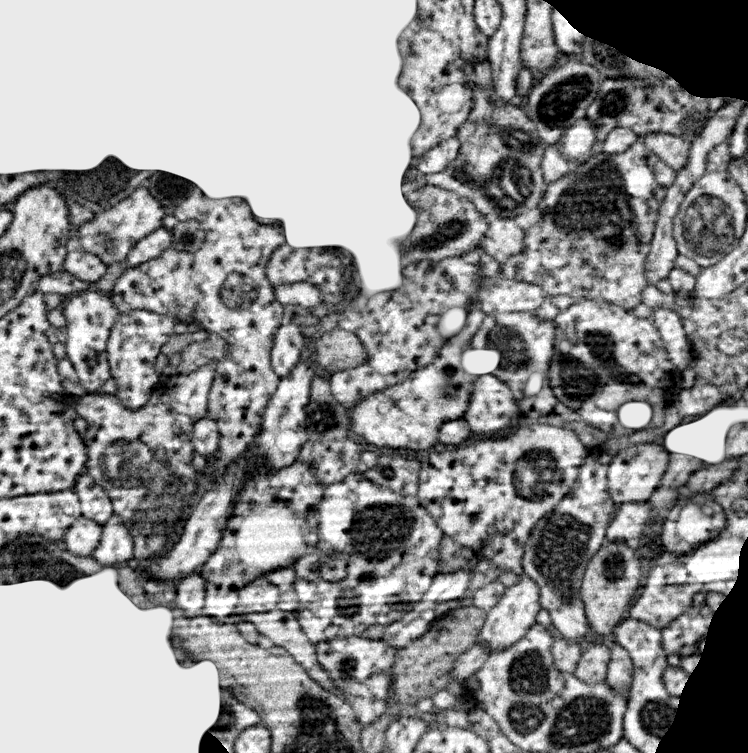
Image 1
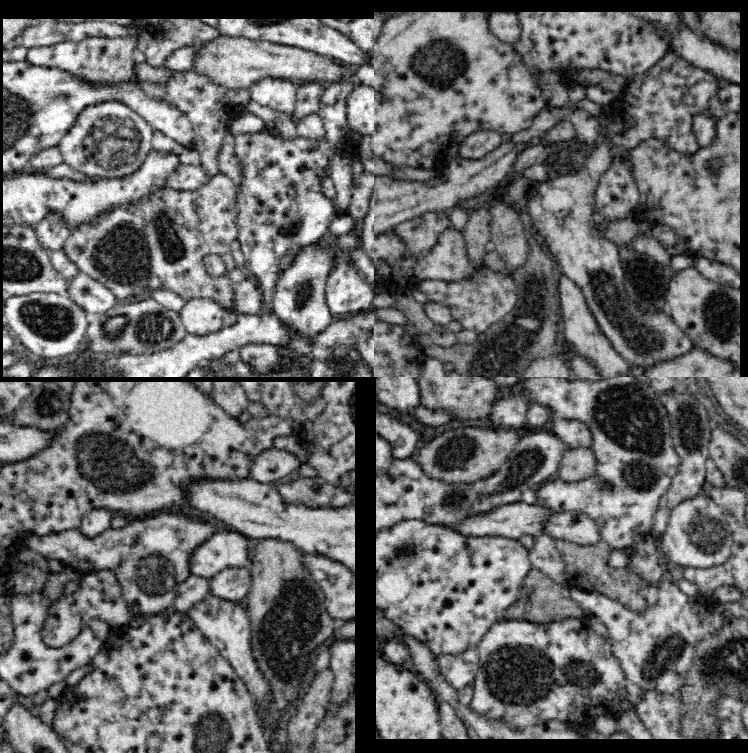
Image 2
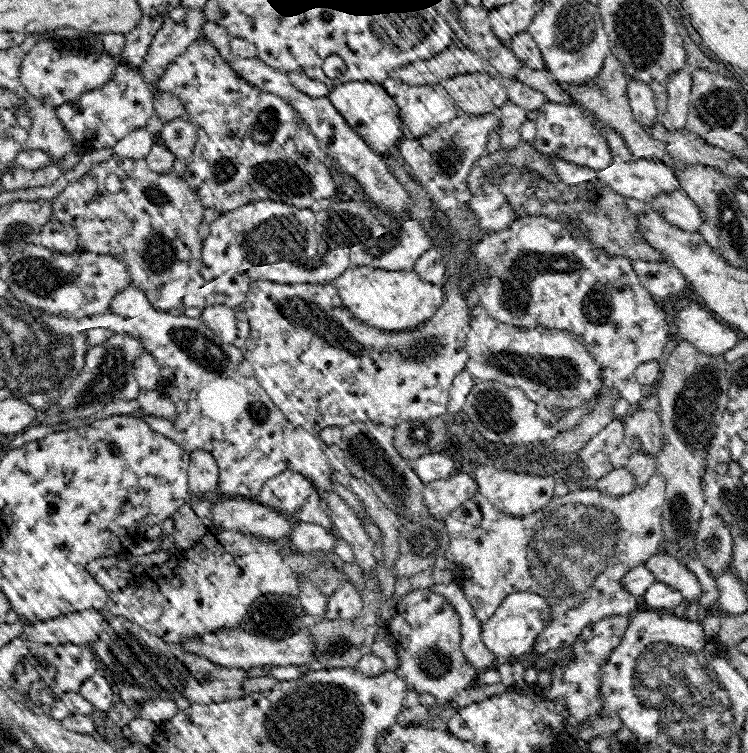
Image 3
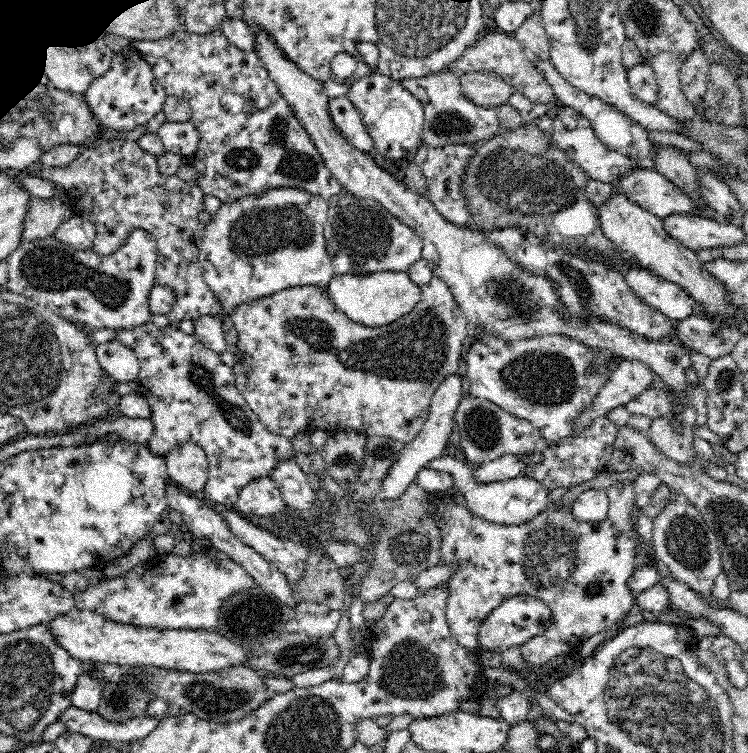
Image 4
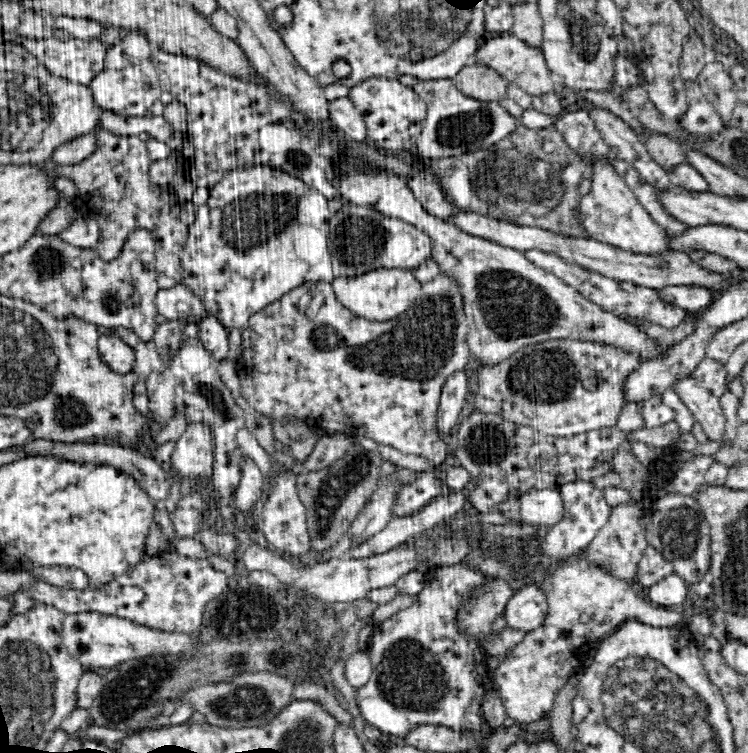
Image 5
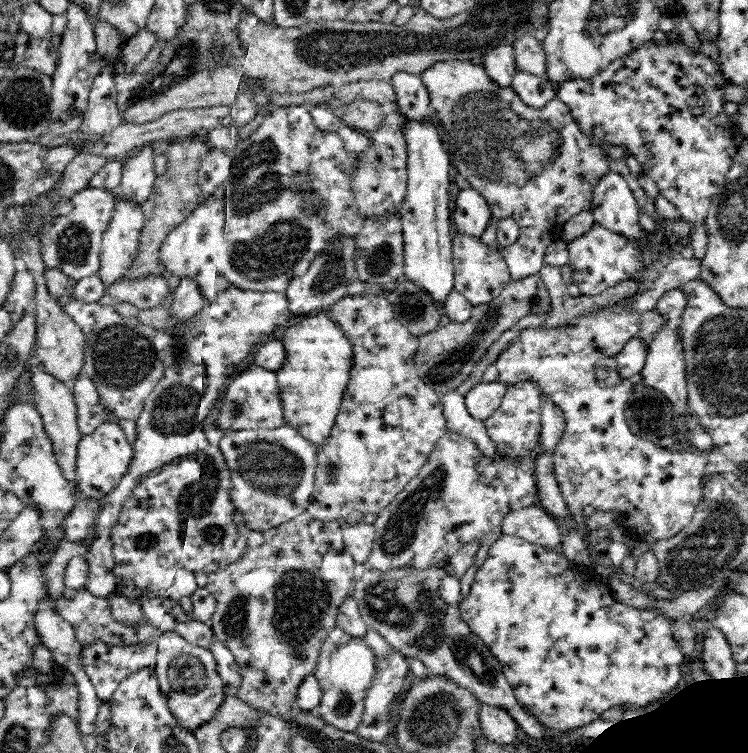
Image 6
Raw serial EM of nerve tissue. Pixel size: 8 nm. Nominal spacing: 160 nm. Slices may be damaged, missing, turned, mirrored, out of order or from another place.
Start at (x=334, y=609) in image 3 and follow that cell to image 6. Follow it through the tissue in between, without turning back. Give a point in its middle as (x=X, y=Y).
(x=600, y=466)

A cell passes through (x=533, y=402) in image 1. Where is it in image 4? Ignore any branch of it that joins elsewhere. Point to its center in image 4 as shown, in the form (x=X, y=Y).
(x=272, y=240)

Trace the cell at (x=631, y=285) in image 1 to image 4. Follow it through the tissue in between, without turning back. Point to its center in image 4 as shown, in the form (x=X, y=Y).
(x=121, y=182)

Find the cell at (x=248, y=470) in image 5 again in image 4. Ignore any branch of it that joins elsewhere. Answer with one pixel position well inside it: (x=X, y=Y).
(x=260, y=498)

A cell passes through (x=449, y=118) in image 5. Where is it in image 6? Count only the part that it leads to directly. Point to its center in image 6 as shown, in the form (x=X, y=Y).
(x=91, y=412)

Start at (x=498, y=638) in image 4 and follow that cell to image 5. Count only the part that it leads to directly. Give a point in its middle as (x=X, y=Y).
(x=525, y=611)

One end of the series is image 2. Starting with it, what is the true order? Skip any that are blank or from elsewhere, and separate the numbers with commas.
2, 1, 6, 3, 4, 5

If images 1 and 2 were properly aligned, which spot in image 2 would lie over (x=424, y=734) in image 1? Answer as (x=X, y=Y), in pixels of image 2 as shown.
(x=689, y=560)

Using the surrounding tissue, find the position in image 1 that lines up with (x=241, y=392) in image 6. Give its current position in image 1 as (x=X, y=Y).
(x=503, y=430)

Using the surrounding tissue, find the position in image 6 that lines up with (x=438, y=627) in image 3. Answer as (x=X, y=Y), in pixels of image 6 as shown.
(x=614, y=255)

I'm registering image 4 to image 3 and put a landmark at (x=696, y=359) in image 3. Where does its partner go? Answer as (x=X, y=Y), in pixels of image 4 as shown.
(x=681, y=364)

